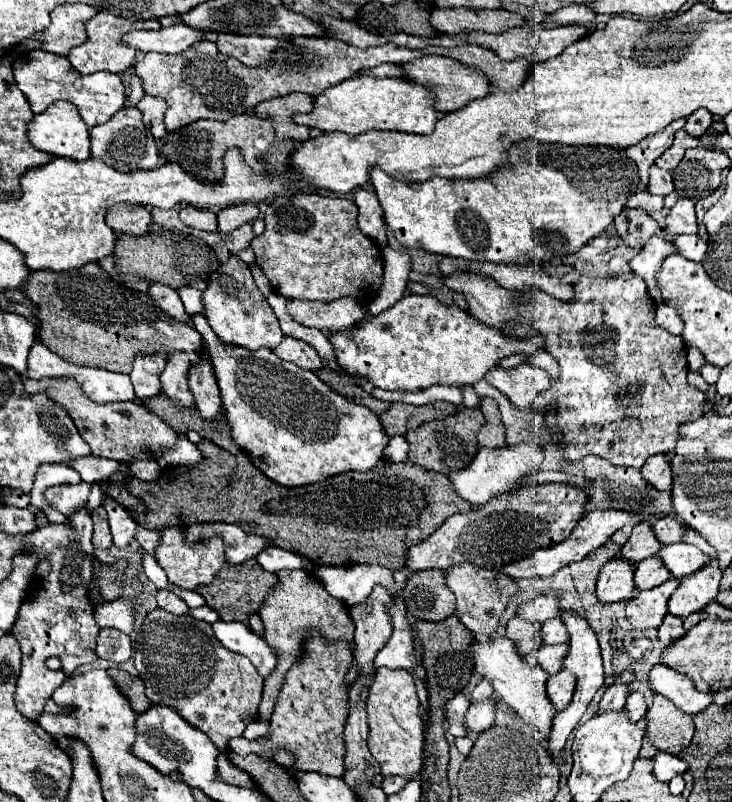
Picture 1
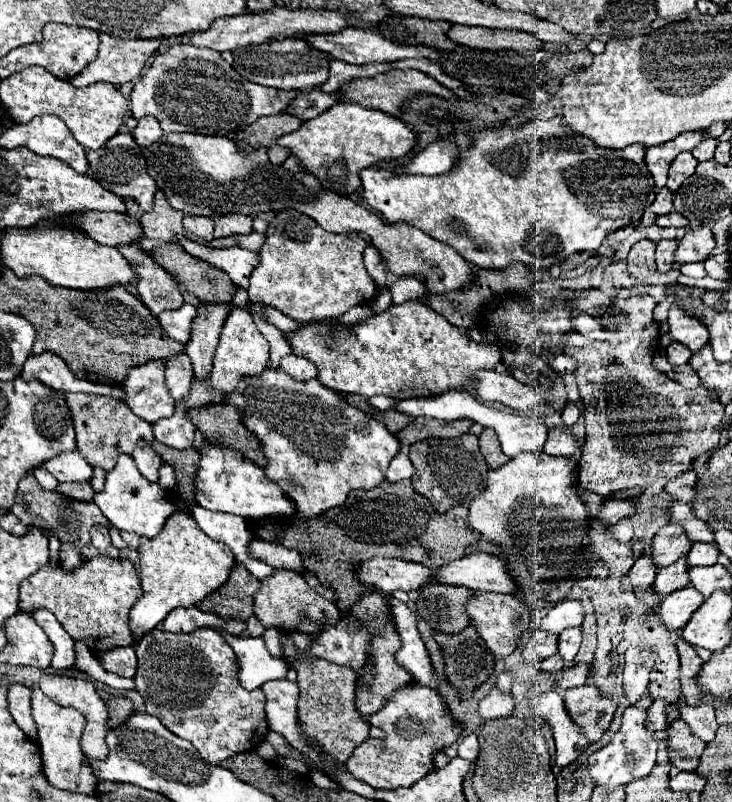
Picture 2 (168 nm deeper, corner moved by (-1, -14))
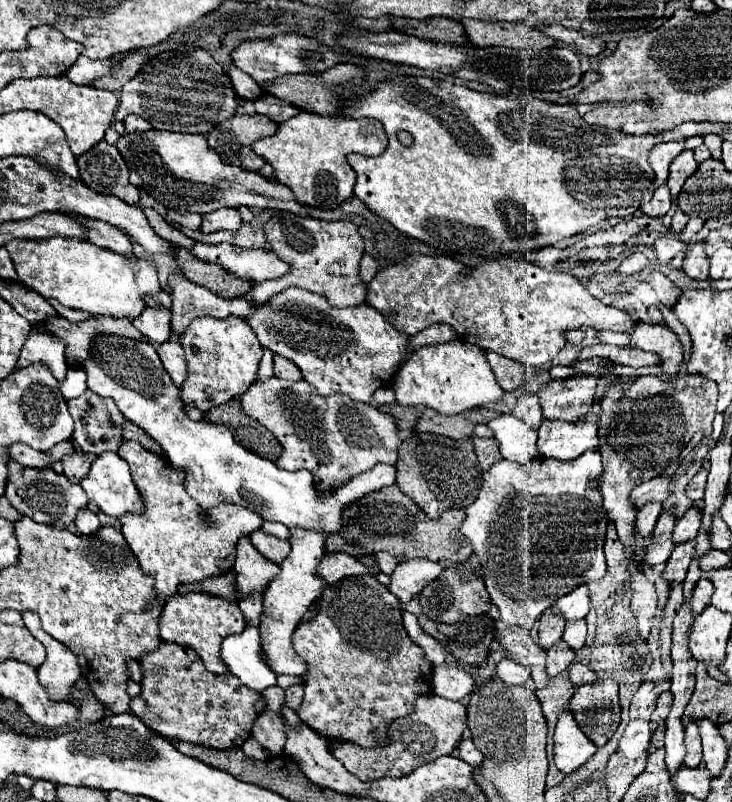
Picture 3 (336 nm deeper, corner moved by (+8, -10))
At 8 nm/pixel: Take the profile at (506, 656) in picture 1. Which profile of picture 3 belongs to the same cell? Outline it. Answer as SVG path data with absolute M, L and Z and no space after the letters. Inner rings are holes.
M564 711L558 719L556 733L554 733L554 763L556 767L568 775L580 769L594 753L596 745L580 731L574 717Z

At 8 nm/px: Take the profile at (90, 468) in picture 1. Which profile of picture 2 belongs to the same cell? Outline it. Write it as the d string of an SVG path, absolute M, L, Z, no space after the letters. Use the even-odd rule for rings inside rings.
M65 451L55 459L49 459L43 465L45 471L57 477L57 481L79 481L79 483L89 483L93 479L93 469L91 465L79 455L79 451Z

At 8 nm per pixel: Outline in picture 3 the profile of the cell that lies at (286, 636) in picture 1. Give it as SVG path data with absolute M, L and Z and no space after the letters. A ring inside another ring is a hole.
M242 535L238 539L234 571L238 573L236 583L240 587L240 595L246 597L252 591L264 591L274 575L278 575L278 565L258 553L258 549L250 543L248 535Z

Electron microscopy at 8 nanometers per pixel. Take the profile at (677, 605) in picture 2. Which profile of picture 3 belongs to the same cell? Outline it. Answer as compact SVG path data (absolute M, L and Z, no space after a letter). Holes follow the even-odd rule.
M710 579L698 581L698 585L694 589L694 595L692 595L692 603L690 603L694 615L700 615L706 609L706 605L710 605L712 593L714 593L714 585L712 585Z

